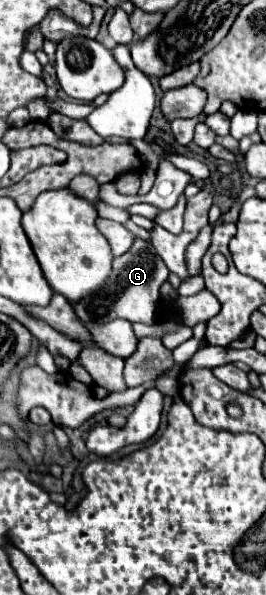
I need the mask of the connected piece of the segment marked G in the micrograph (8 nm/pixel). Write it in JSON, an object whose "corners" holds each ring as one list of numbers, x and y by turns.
{"corners":[[136,238,134,246,114,258,110,278,106,280,106,286,102,290,96,290,94,294,82,298,82,302,74,304,74,312,82,322,110,322,116,318,124,318,128,322,142,322,142,324,154,324,156,322,156,306,160,300,160,286,168,280,170,270,158,258,158,252,154,246,146,240]]}

